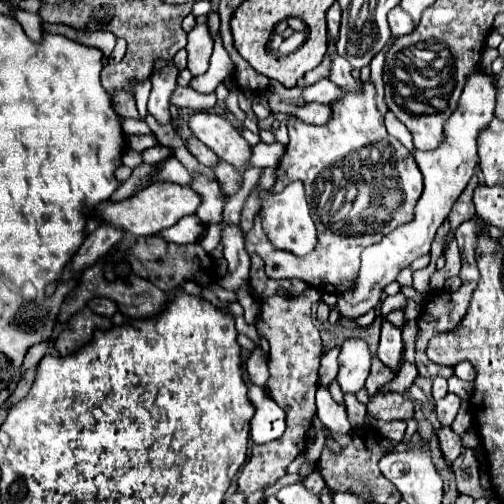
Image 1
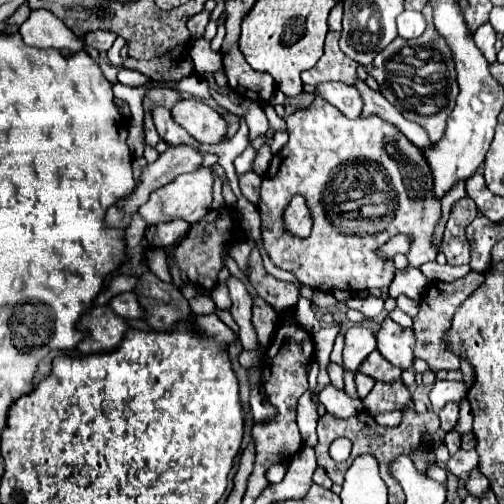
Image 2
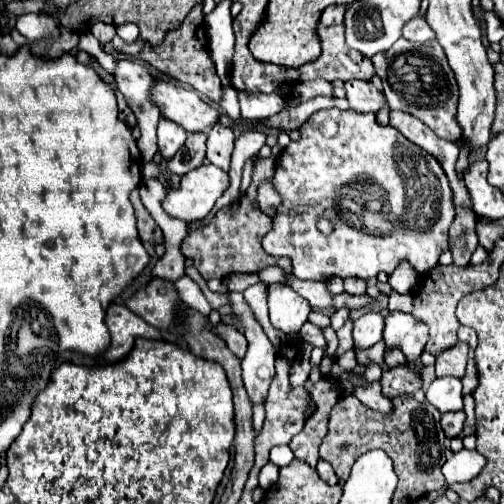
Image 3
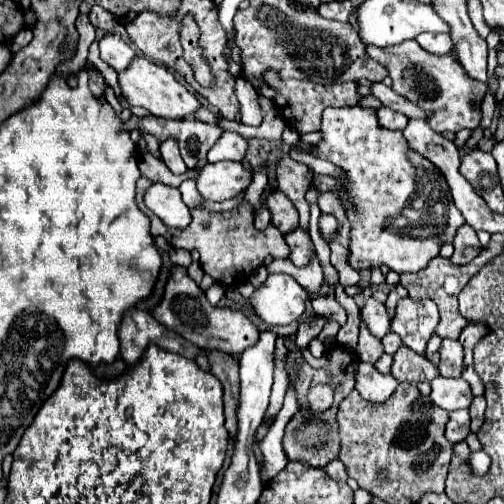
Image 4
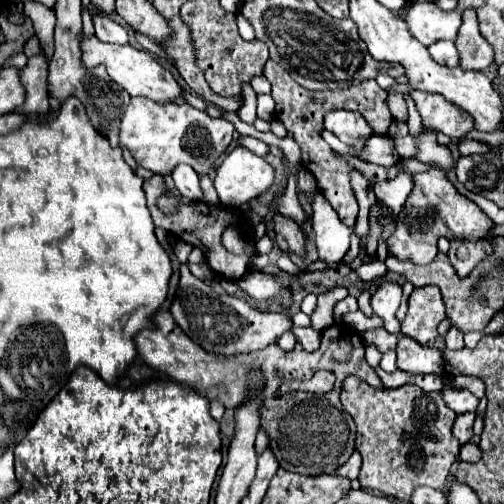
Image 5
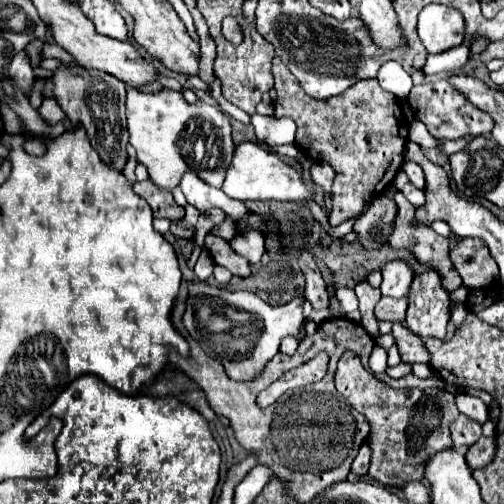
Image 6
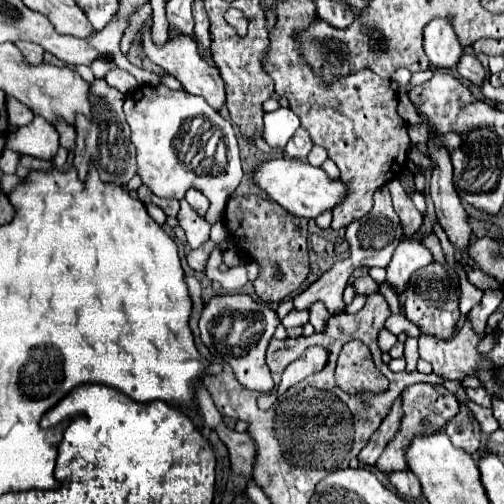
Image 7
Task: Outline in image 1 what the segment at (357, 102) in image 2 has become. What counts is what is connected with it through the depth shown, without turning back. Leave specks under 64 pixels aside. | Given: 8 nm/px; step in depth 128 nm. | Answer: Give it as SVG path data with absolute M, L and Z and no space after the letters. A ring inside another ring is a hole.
M320 80L312 86L304 86L304 100L306 102L318 102L318 104L334 104L336 100L340 100L340 96L344 96L344 90L340 86L336 86L330 80Z

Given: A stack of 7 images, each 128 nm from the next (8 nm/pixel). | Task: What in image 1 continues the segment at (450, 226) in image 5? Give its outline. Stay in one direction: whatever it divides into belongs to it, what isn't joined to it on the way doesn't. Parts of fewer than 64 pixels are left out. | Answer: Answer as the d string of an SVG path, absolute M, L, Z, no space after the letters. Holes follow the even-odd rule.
M384 50L370 62L372 76L370 82L364 84L364 90L358 94L346 92L340 102L332 104L332 116L324 126L306 124L298 118L288 120L290 142L276 168L276 184L270 192L282 192L290 182L302 180L316 222L318 244L308 256L300 258L272 248L272 242L264 236L258 214L252 230L244 234L246 252L250 256L258 254L266 262L266 272L272 280L300 278L320 292L338 296L356 282L362 250L412 220L424 184L414 156L398 140L392 140L384 128L388 106L384 104L382 66ZM354 186L358 186L356 200Z

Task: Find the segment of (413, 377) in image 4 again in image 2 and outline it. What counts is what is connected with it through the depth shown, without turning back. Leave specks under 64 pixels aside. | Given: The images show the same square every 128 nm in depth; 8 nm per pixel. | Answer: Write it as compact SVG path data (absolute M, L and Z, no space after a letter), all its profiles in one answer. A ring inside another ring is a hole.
M402 380L396 382L376 382L372 392L364 398L364 408L370 414L400 410L410 404L410 392Z

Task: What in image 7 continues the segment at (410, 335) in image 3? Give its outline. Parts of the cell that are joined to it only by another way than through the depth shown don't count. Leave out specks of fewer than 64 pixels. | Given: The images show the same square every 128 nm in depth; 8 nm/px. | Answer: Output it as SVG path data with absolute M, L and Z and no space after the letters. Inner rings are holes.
M432 262L416 270L408 282L408 288L404 290L404 296L406 296L406 302L404 302L406 318L412 324L416 324L424 334L432 334L438 338L450 338L454 334L454 328L460 318L458 292L456 292L454 280L450 278L450 274L440 262Z

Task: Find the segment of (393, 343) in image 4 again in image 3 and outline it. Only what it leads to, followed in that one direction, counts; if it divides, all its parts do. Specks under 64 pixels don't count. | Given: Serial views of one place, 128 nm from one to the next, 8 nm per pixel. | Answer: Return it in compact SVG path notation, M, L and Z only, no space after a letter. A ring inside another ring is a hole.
M394 348L394 350L386 350L386 352L384 352L384 362L386 362L388 368L398 366L398 364L404 364L404 354L402 354L398 348Z

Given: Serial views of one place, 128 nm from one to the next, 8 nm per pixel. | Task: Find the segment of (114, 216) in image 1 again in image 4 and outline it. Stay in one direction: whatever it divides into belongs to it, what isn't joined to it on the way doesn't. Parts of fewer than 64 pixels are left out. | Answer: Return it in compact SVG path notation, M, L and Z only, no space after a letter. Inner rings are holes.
M216 162L206 164L198 176L198 190L204 200L224 202L236 198L252 182L254 172L248 170L242 162Z

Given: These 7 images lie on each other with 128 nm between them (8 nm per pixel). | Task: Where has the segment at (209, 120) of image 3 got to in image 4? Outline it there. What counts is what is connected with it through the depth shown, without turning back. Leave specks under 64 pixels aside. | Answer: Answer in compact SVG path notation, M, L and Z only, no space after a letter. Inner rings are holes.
M136 56L126 70L118 72L118 84L120 84L122 94L130 106L146 108L150 114L156 114L156 116L194 118L194 112L200 108L200 102L190 88L180 84L170 70L166 70L160 64L150 62L144 56Z

